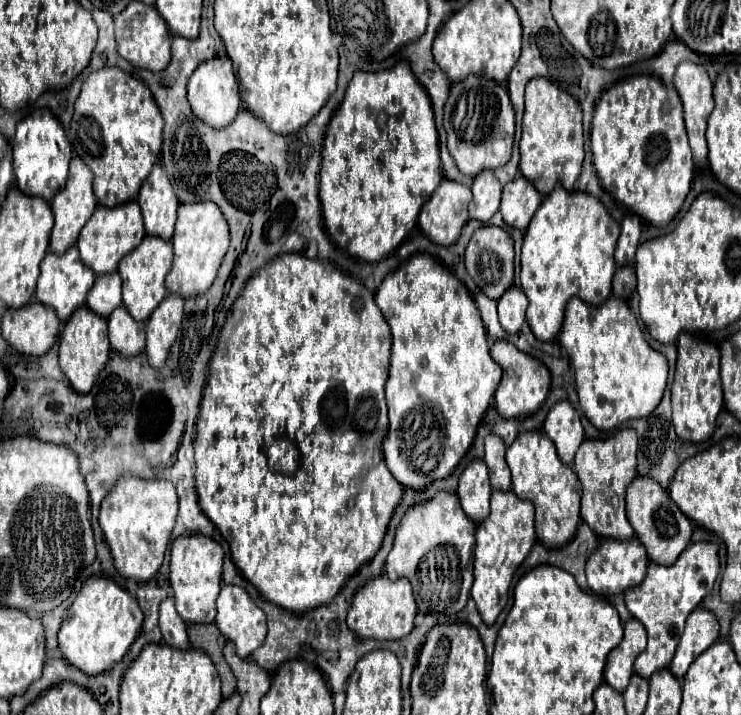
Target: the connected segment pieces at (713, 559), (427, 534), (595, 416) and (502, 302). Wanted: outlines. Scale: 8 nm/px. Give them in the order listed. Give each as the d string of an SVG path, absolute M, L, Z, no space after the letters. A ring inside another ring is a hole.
M697 541L697 543L689 543L689 547L679 555L679 559L673 565L659 565L651 561L647 565L647 575L643 577L643 583L639 583L639 587L629 587L623 593L625 607L637 621L645 625L649 637L647 649L635 661L637 675L649 679L655 671L659 671L659 667L669 667L679 637L683 633L687 615L697 605L701 605L705 595L711 593L719 571L721 571L719 545L709 541Z
M437 491L431 499L411 505L405 517L401 519L393 549L387 555L385 573L389 579L407 577L413 585L413 597L417 601L417 619L415 629L407 635L407 639L401 641L369 641L367 651L373 649L389 649L397 655L405 681L411 681L411 671L417 661L417 651L425 639L425 633L429 627L439 623L449 623L455 619L455 613L459 613L469 597L469 589L473 583L473 565L471 565L471 553L475 545L475 529L477 525L465 515L465 511L459 505L459 497L455 493Z
M611 295L603 305L591 307L573 297L565 311L559 343L573 365L579 405L597 429L613 429L623 421L649 415L659 405L667 385L667 359L645 341L627 301Z
M511 287L503 297L497 301L499 309L499 323L507 333L517 333L521 325L525 323L525 309L527 309L527 297L521 289Z

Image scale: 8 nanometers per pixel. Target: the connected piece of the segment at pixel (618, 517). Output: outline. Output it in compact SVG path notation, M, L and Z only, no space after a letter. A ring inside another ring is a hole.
M621 429L611 439L585 439L575 455L575 473L581 481L581 517L599 535L633 535L625 515L625 489L635 479L637 435L633 429Z

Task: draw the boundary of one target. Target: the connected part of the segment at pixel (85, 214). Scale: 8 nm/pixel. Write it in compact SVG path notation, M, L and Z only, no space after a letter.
M73 155L71 165L69 165L69 177L65 187L53 197L51 201L51 209L55 215L55 225L51 229L51 239L49 239L49 249L55 251L57 255L61 255L63 251L67 251L67 247L73 247L81 227L89 221L89 217L93 215L97 207L97 197L93 193L93 175L91 169L83 163L83 159L79 159L77 155Z

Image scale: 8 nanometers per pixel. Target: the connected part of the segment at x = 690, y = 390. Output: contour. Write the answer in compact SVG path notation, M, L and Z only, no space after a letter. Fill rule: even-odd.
M681 333L677 339L677 371L671 385L673 423L679 439L683 441L705 441L713 433L715 417L723 407L723 391L719 379L719 351L715 345Z

